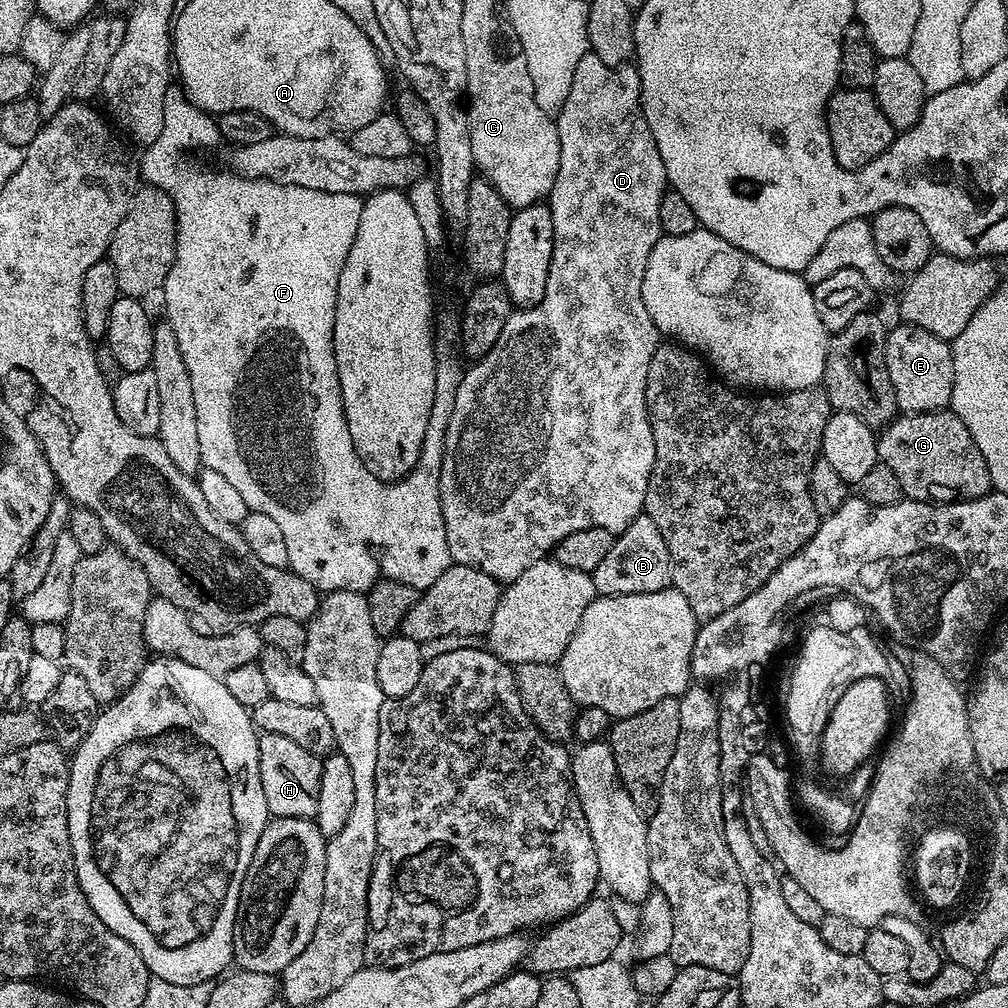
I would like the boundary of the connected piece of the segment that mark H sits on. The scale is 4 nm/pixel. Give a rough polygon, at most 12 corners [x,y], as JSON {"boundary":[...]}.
{"boundary":[[259,733],[269,817],[312,820],[321,757]]}

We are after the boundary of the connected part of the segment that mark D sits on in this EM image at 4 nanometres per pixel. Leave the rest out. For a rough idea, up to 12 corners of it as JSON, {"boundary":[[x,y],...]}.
{"boundary":[[640,73],[555,113],[546,294],[464,373],[453,564],[626,530],[654,466]]}

